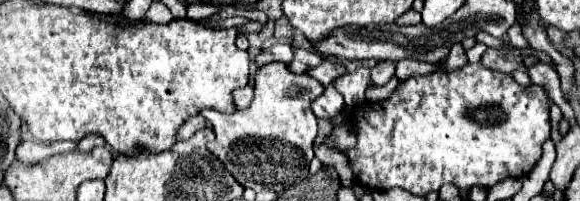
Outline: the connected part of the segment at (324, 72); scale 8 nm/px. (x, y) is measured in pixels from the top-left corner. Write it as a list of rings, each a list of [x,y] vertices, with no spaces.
[[[325,60],[325,62],[321,62],[317,68],[311,68],[307,74],[311,76],[311,78],[315,78],[317,82],[321,82],[321,84],[331,84],[337,76],[341,76],[341,74],[345,74],[347,70],[341,66],[341,64],[337,64],[337,62],[331,62],[331,60]]]

